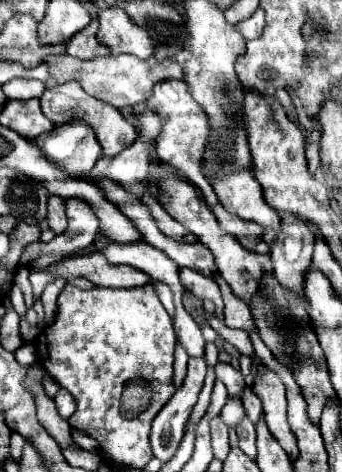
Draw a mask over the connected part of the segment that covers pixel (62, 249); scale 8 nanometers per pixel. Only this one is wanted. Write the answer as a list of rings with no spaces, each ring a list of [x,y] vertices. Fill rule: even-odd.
[[[75,197],[67,199],[67,219],[69,219],[69,227],[65,229],[65,233],[57,235],[49,243],[29,245],[23,251],[19,265],[29,265],[39,255],[51,255],[51,253],[71,255],[71,253],[77,253],[77,251],[89,247],[95,241],[95,237],[99,235],[99,219],[87,201],[75,199]]]

